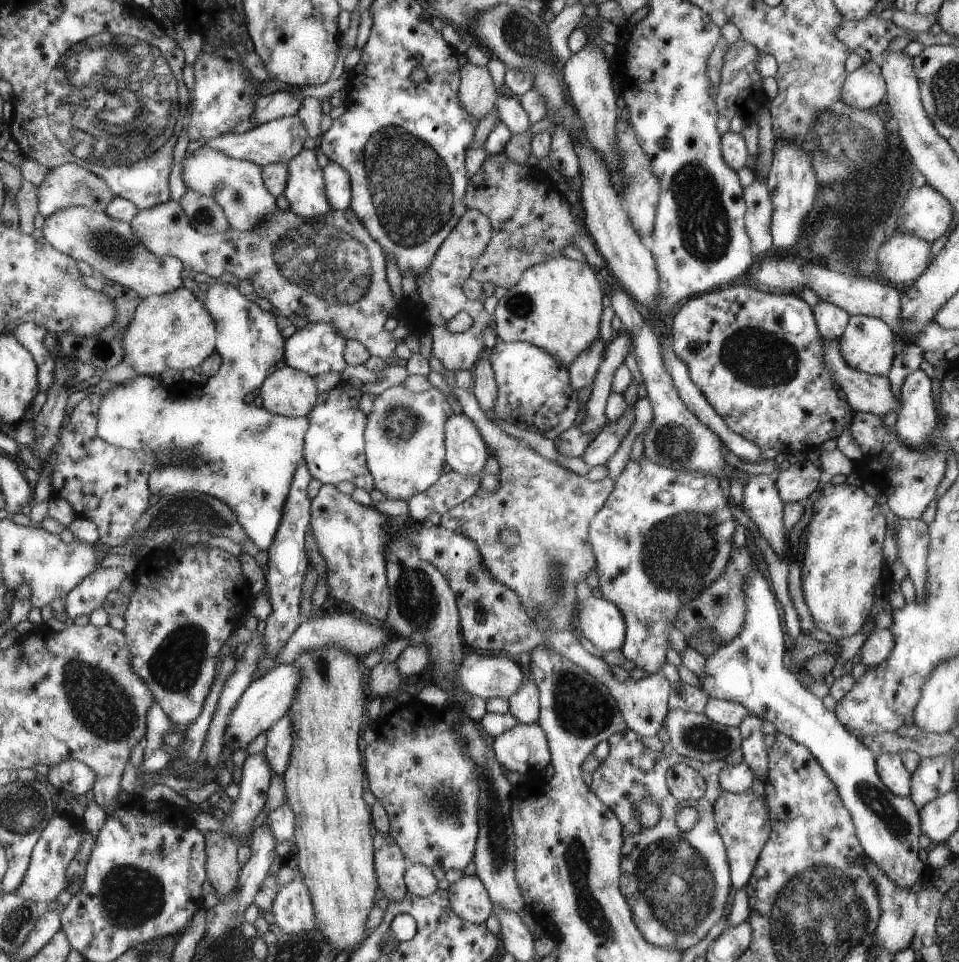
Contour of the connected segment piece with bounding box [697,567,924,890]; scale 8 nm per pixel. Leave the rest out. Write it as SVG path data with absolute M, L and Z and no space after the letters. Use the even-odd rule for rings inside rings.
M755 567L750 576L744 582L744 594L746 595L746 614L744 628L737 637L719 646L704 660L703 676L697 677L700 688L711 698L729 700L741 703L749 712L755 713L762 720L773 722L776 730L792 738L796 743L802 744L811 751L822 769L834 782L839 798L850 811L850 817L854 821L859 842L864 854L869 857L892 881L903 890L910 889L917 876L924 872L923 864L917 858L917 836L919 836L920 818L918 808L907 797L894 795L878 777L877 756L874 751L868 749L855 735L846 729L838 721L833 711L827 710L821 703L821 698L814 695L802 683L797 682L793 672L789 672L783 666L783 632L779 626L779 612L775 596L767 584L767 580Z

